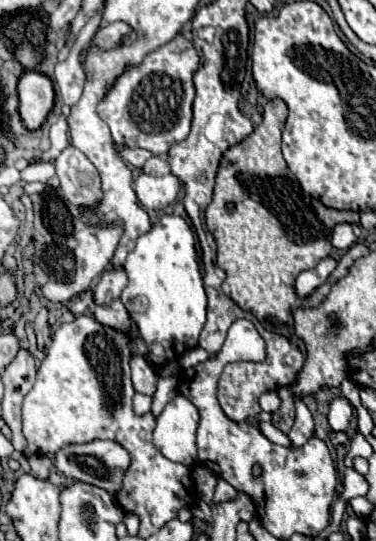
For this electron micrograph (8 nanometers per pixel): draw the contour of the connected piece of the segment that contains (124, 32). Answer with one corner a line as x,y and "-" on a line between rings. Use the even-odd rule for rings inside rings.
111,22
111,24
107,24
107,26
97,28
97,32
95,32
93,38
89,40
89,44
81,50
79,62
81,62
81,64
85,62
87,50
89,50
91,46
95,46
95,48
99,48
99,50
119,48
119,46
125,42
125,38
131,36
131,32
133,32
133,28
131,28
129,24
125,24
125,22

